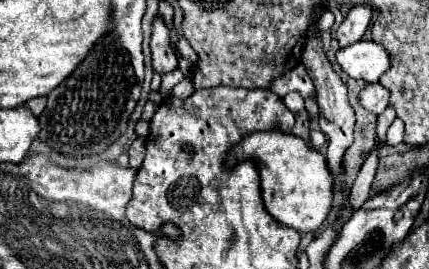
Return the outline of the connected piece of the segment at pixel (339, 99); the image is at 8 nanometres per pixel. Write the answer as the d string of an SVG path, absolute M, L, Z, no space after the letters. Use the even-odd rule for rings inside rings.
M313 25L309 27L309 37L305 43L305 51L303 51L303 65L309 73L309 77L315 83L317 89L317 103L319 103L319 125L321 131L327 135L329 139L329 147L327 147L327 165L333 173L333 177L337 177L339 169L341 169L341 157L345 153L345 149L353 143L353 127L355 127L355 113L347 101L347 87L343 85L341 77L333 71L329 59L323 53L323 45L319 37L313 37Z

